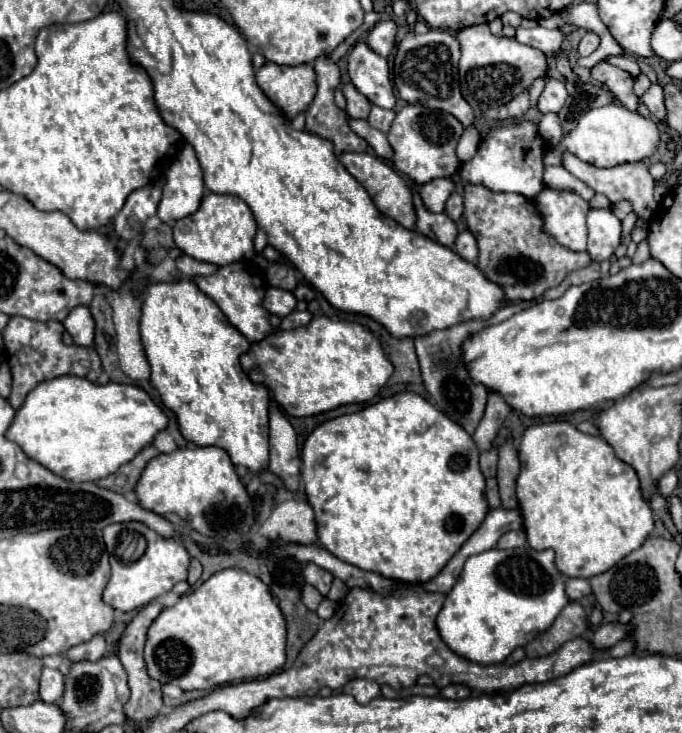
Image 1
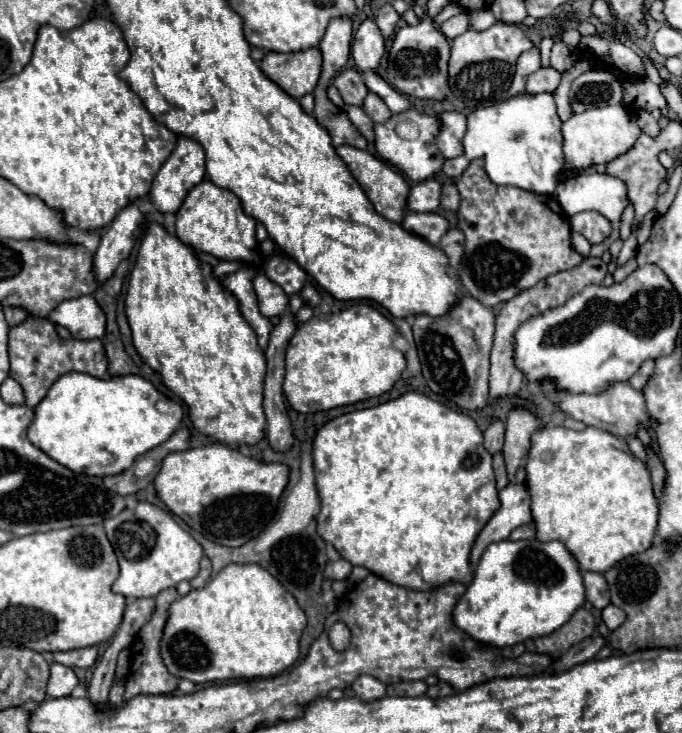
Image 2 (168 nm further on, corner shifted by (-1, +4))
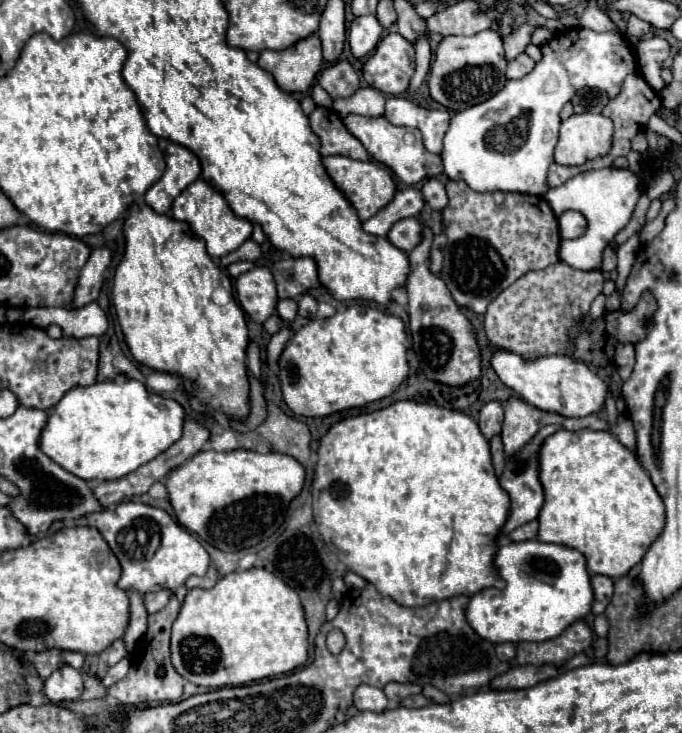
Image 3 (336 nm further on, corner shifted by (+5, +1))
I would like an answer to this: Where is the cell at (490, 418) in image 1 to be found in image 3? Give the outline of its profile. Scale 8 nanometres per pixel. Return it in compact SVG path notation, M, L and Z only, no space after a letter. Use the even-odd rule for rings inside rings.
M556 262L538 272L526 272L512 286L502 290L490 304L484 314L484 330L488 342L492 346L502 346L506 350L514 350L516 354L526 354L526 358L534 358L534 354L564 354L570 346L570 330L582 324L588 318L590 304L602 292L604 276L600 270L574 270L564 262Z

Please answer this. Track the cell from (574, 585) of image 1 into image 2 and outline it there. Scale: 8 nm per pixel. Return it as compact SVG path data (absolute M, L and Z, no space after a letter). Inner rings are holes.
M582 573L582 579L584 579L584 589L586 589L586 599L596 609L604 609L610 603L606 579L600 573Z

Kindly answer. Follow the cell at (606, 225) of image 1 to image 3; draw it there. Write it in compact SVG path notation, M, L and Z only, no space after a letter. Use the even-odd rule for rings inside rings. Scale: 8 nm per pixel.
M568 210L558 216L558 230L560 238L578 238L586 232L586 218L574 210Z

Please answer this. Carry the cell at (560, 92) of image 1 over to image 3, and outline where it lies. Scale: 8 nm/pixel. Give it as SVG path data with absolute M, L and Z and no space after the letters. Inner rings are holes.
M522 52L522 54L518 54L516 58L512 58L512 60L508 62L506 78L522 78L524 74L528 74L528 72L534 68L534 64L536 64L536 62Z

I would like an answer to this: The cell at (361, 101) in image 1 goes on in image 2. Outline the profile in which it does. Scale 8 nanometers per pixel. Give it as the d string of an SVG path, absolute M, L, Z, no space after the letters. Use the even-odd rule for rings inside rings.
M346 69L342 71L336 79L334 79L334 85L338 87L342 99L346 105L362 105L364 97L368 95L368 87L364 85L362 81L362 75L354 69Z

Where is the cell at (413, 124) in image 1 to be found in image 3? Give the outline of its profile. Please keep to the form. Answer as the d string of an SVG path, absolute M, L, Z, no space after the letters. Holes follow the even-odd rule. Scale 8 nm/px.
M348 114L346 118L342 118L342 122L344 122L346 130L362 142L362 146L370 152L370 156L374 160L382 162L384 166L388 166L402 182L416 184L424 178L434 178L434 176L442 174L440 154L432 154L424 148L422 136L418 130L410 130L406 126L394 126L384 116L368 118L368 116L358 116L358 114Z

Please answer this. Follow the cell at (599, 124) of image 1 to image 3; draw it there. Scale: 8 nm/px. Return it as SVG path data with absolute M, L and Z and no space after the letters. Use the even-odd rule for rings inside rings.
M574 114L560 126L554 160L564 166L580 166L610 150L614 124L602 114Z

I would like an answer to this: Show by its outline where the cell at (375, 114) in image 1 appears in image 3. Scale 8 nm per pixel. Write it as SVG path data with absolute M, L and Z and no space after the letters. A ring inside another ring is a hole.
M360 88L348 98L336 98L332 108L344 118L346 114L362 114L362 116L382 116L384 114L386 96L374 88Z

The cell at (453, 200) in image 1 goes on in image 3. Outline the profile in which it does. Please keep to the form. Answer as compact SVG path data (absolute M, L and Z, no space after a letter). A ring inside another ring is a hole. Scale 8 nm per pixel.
M430 178L426 180L426 184L422 186L422 196L426 200L426 204L432 210L442 210L448 204L448 196L444 190L444 184L438 178Z

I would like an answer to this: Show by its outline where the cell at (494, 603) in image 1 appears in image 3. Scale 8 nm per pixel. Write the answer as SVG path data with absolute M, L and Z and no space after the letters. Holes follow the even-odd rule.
M540 540L506 542L498 548L494 566L506 588L484 588L470 598L468 624L494 644L498 642L544 642L562 634L572 622L582 620L594 602L594 590L582 552L546 544Z

